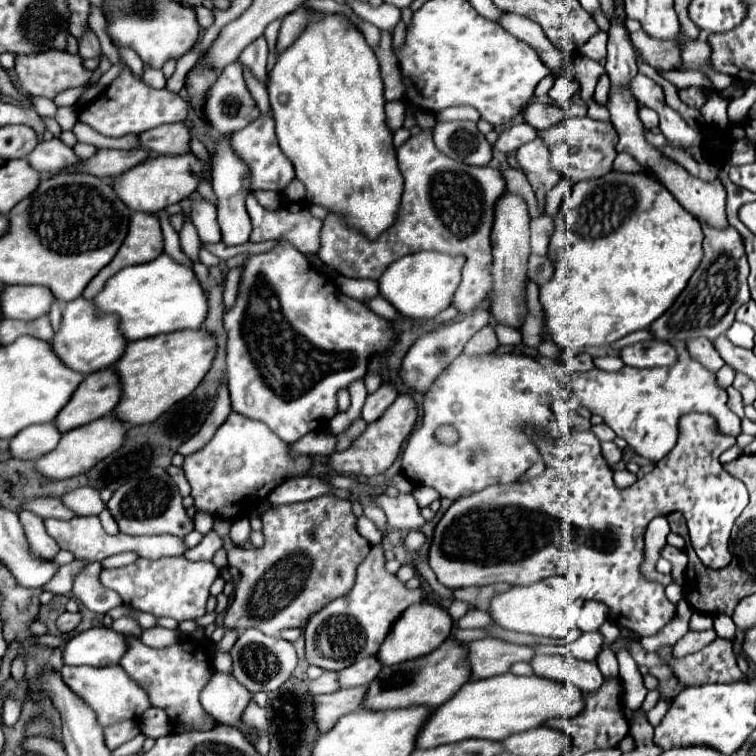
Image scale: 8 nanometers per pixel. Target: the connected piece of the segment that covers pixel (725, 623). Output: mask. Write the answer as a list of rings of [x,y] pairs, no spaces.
[[[715,615],[713,619],[715,619],[713,629],[715,629],[717,637],[725,637],[725,639],[733,639],[735,637],[735,629],[737,627],[735,627],[735,623],[733,623],[733,619],[729,615]]]

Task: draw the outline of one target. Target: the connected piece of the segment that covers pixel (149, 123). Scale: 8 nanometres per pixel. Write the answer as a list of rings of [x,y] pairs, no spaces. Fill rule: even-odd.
[[[125,65],[121,69],[121,73],[117,75],[117,79],[113,79],[113,83],[93,103],[89,103],[89,107],[79,109],[79,121],[93,127],[101,135],[123,137],[127,133],[137,135],[137,133],[155,129],[159,125],[185,121],[187,111],[189,111],[189,105],[177,93],[167,91],[167,89],[153,89],[153,87],[145,85]],[[113,133],[117,133],[117,135],[113,135]]]

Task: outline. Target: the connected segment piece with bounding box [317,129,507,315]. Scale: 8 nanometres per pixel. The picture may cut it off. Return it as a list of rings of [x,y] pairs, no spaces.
[[[431,131],[409,137],[399,149],[399,169],[405,177],[405,191],[401,199],[397,223],[385,231],[377,241],[367,241],[361,233],[347,229],[337,215],[327,215],[321,227],[319,259],[339,271],[345,277],[355,279],[379,279],[381,273],[397,259],[417,251],[445,251],[449,255],[463,255],[467,263],[463,267],[461,285],[453,297],[459,313],[471,313],[477,309],[489,293],[489,267],[491,267],[491,221],[493,207],[507,191],[505,179],[499,169],[489,165],[473,167],[461,161],[445,157],[437,151]]]

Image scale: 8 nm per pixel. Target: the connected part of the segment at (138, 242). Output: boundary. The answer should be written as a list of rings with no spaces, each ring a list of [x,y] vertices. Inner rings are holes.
[[[133,213],[129,223],[129,235],[125,237],[125,243],[113,257],[113,261],[103,267],[87,285],[83,291],[85,299],[93,299],[97,291],[101,291],[109,277],[113,277],[117,271],[121,271],[127,265],[139,265],[149,263],[157,259],[163,253],[163,235],[159,227],[157,215],[151,213]],[[153,217],[155,217],[155,233],[153,233]]]

